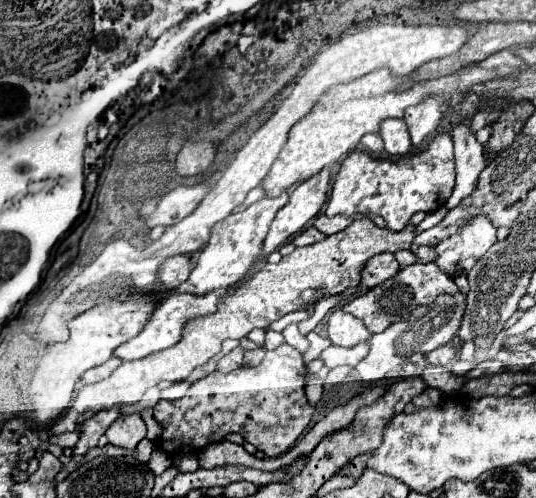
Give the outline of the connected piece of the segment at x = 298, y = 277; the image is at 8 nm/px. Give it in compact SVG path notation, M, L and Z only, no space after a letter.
M355 220L345 228L345 232L327 236L325 240L295 248L289 256L283 256L279 264L265 264L261 270L249 274L233 294L221 298L217 304L217 312L209 316L199 316L197 320L189 320L185 324L185 332L181 340L161 352L149 354L141 360L123 362L109 378L81 386L77 396L73 398L71 406L63 412L63 416L55 422L53 432L61 434L65 430L77 430L77 424L87 420L101 410L113 408L113 404L137 404L147 388L157 386L159 382L181 382L185 380L197 366L207 364L215 354L221 352L221 344L227 338L245 338L255 328L267 328L271 322L279 320L281 316L295 312L295 310L309 310L311 306L301 300L301 292L305 290L319 290L321 296L335 296L343 294L347 288L355 288L361 282L361 268L369 258L381 252L397 252L397 250L411 250L417 226L407 224L405 230L393 232L389 228L379 228L373 220Z

